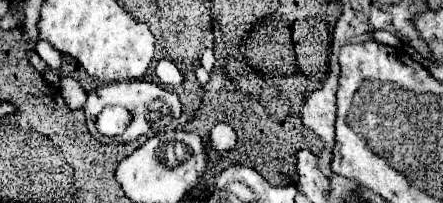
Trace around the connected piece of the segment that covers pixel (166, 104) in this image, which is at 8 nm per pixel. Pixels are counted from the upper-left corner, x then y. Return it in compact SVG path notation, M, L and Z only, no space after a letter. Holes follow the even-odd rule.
M130 80L130 82L112 82L112 84L98 86L96 96L88 94L88 100L84 104L84 114L86 114L86 124L88 124L90 134L96 140L104 142L104 144L110 144L110 142L132 142L132 140L138 140L140 136L150 138L150 136L156 136L156 134L164 134L164 132L176 130L178 118L182 114L182 106L180 106L180 100L178 100L178 96L174 92L164 90L162 86L158 86L154 82ZM106 106L124 106L132 114L132 122L128 124L128 128L120 136L112 136L110 138L110 136L100 134L98 128L96 128L96 118Z

